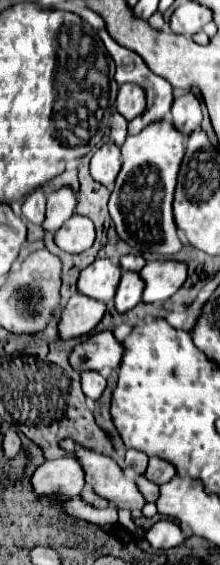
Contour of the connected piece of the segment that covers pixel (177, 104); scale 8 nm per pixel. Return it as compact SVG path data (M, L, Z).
M185 92L183 96L175 98L171 106L171 120L173 120L173 126L185 136L195 132L201 126L201 104L197 94Z

